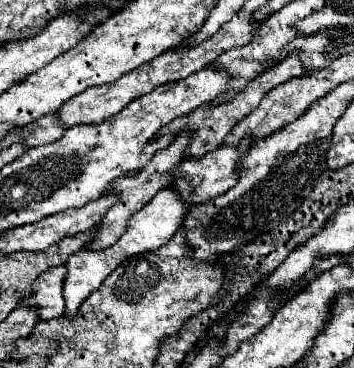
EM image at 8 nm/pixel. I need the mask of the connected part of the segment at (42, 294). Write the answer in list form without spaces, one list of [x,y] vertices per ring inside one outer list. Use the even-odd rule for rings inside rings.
[[[53,266],[33,282],[33,296],[23,300],[23,306],[35,306],[39,310],[41,320],[57,318],[65,312],[63,298],[63,280],[67,276],[67,266]]]

